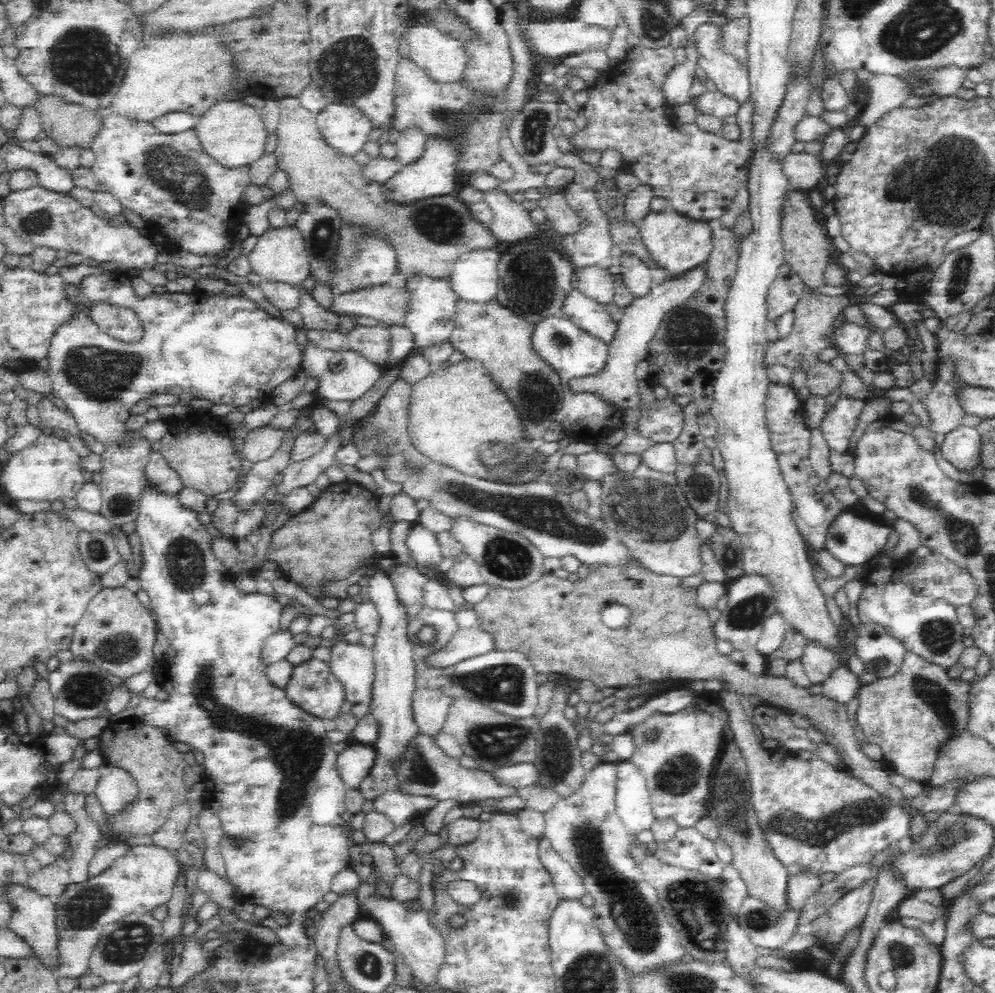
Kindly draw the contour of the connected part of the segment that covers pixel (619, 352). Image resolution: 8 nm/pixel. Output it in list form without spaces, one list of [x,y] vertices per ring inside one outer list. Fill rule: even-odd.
[[[700,264],[682,276],[651,285],[650,290],[644,296],[636,297],[628,306],[624,307],[624,314],[617,321],[614,338],[610,344],[607,344],[609,354],[606,366],[594,376],[574,378],[569,382],[570,389],[578,393],[590,393],[598,396],[605,404],[620,410],[639,408],[636,368],[642,360],[647,358],[650,342],[654,339],[664,315],[680,305],[682,301],[690,298],[699,284],[702,284],[704,277],[703,266]]]

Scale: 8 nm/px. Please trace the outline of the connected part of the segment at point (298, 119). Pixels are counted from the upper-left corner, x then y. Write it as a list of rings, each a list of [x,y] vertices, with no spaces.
[[[282,95],[275,99],[279,110],[279,123],[275,130],[277,148],[273,154],[277,160],[277,168],[286,171],[289,187],[294,190],[298,201],[308,204],[314,199],[322,199],[342,217],[342,222],[352,221],[360,226],[378,227],[386,231],[388,238],[398,251],[398,273],[405,277],[412,275],[430,275],[432,277],[448,277],[454,263],[463,254],[472,250],[496,249],[499,240],[489,231],[487,226],[478,222],[470,212],[467,203],[455,194],[437,196],[414,202],[410,206],[398,206],[384,200],[380,184],[366,182],[361,176],[361,165],[352,156],[342,156],[330,149],[317,127],[316,115],[302,107],[299,97]]]

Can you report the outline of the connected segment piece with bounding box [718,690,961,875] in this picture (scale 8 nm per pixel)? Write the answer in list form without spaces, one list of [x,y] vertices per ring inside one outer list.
[[[721,690],[718,695],[722,698],[724,707],[730,715],[730,730],[734,734],[734,743],[745,758],[747,777],[749,780],[751,804],[762,833],[771,846],[774,855],[789,869],[794,867],[808,867],[816,873],[840,874],[852,866],[862,862],[871,862],[878,852],[884,851],[890,844],[898,843],[902,838],[911,834],[911,823],[917,815],[924,815],[936,811],[953,809],[955,792],[960,782],[948,781],[943,785],[924,785],[924,792],[912,798],[905,797],[902,801],[893,799],[890,795],[878,793],[873,786],[856,778],[847,768],[837,769],[836,766],[825,762],[818,756],[804,760],[794,756],[788,749],[778,752],[762,748],[758,737],[754,733],[752,721],[745,714],[740,705],[740,696],[737,692]]]

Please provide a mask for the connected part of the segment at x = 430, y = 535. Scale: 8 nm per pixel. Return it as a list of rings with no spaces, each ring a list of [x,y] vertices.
[[[413,524],[407,536],[406,544],[410,551],[409,560],[418,567],[436,567],[443,559],[441,546],[438,544],[434,532],[422,525]]]

